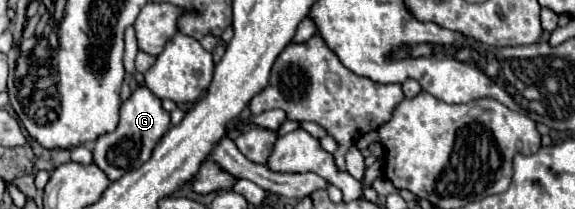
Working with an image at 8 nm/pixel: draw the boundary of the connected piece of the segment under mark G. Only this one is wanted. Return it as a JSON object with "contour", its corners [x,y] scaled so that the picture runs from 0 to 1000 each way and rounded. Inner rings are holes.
{"contour":[[[240,407],[209,512],[209,589],[202,627],[167,665],[160,722],[163,780],[188,837],[191,866],[202,866],[216,828],[233,818],[247,780],[254,780],[264,742],[264,713],[292,617],[296,617],[296,550],[282,522],[282,483],[254,407]]]}

